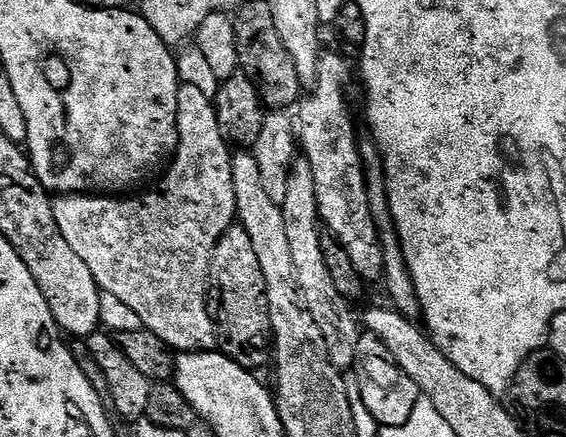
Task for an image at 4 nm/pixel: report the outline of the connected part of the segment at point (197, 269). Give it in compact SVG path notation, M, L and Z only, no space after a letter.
M183 83L177 93L177 129L179 144L162 176L159 191L151 191L140 199L104 197L98 193L59 195L54 200L55 216L61 237L65 237L73 253L89 265L89 273L93 273L100 292L108 291L125 301L125 305L141 317L144 328L157 333L172 351L214 351L219 343L219 332L209 306L211 258L219 239L237 219L237 193L233 189L231 164L233 151L219 124L213 100L188 83Z

